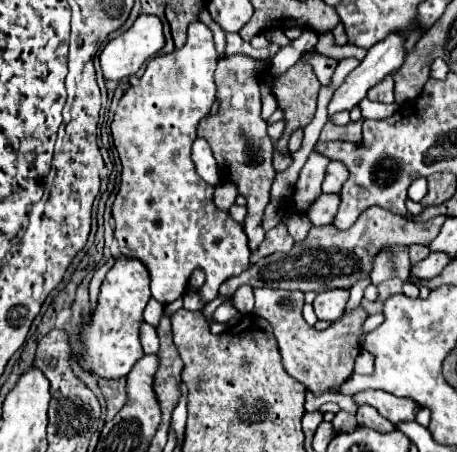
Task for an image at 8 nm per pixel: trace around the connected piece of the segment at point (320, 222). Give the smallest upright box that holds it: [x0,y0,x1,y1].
[306,194,338,226]

